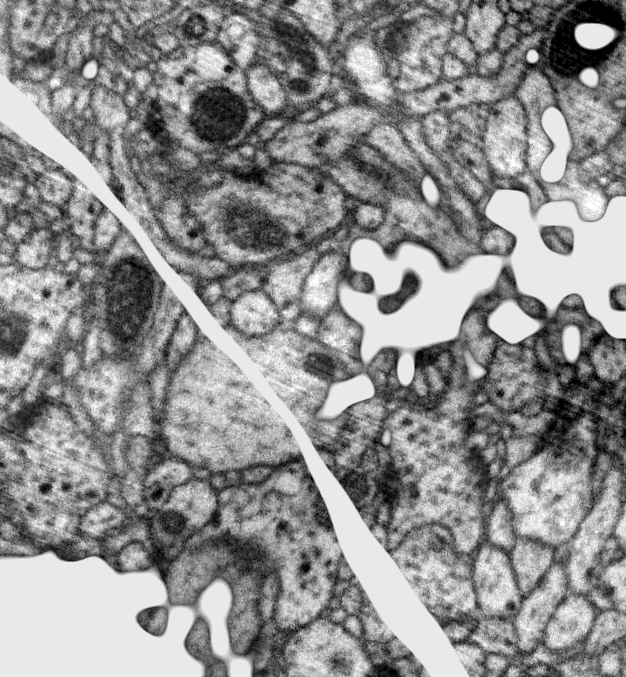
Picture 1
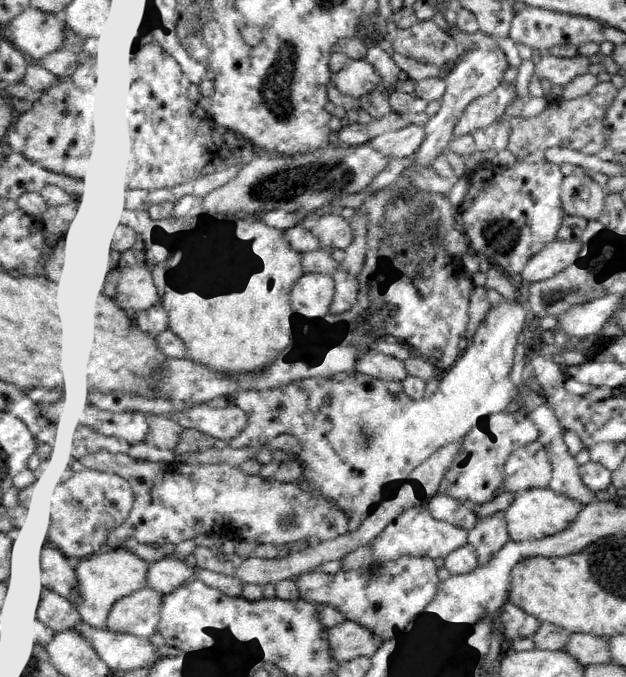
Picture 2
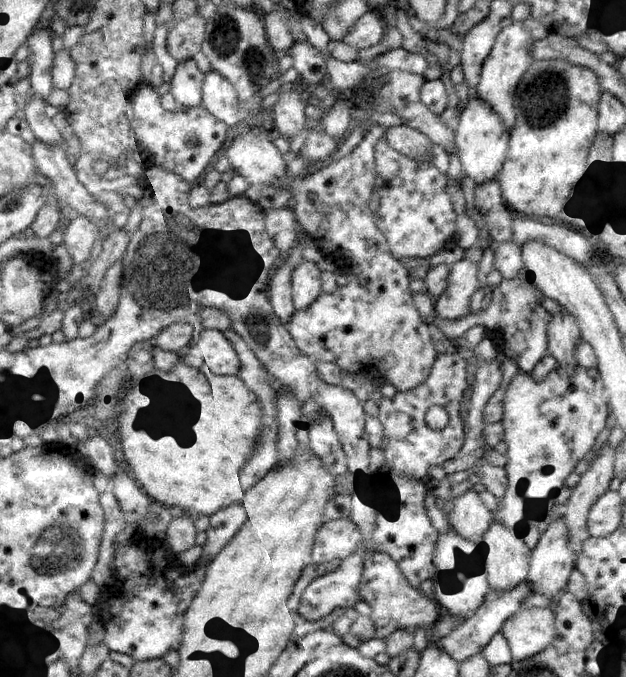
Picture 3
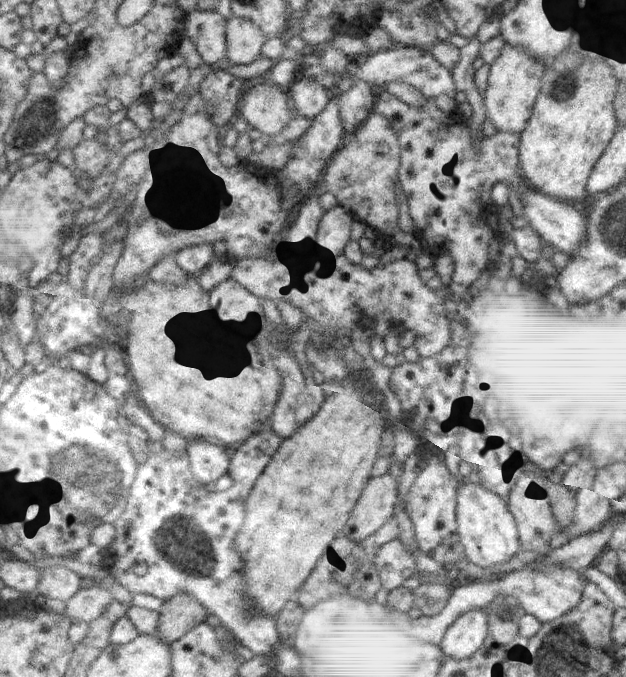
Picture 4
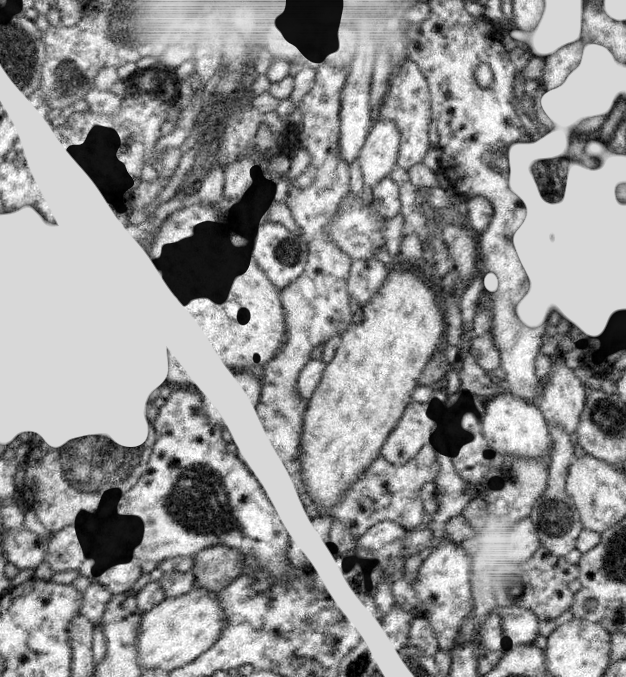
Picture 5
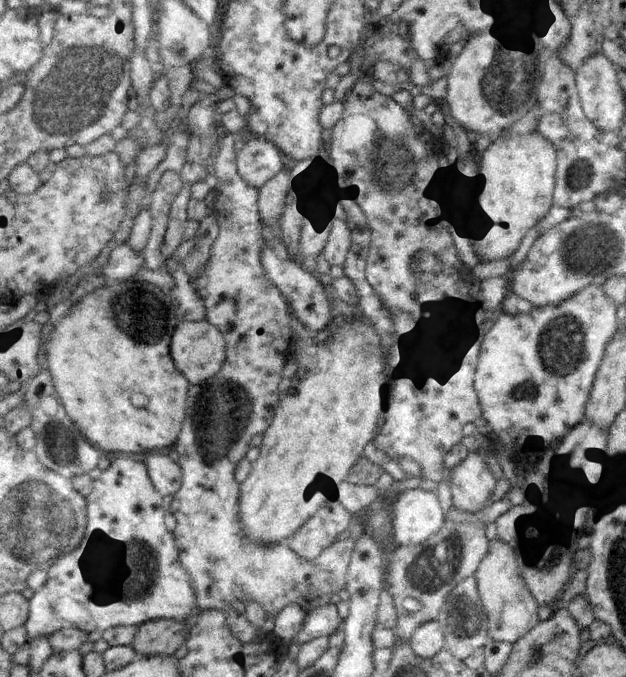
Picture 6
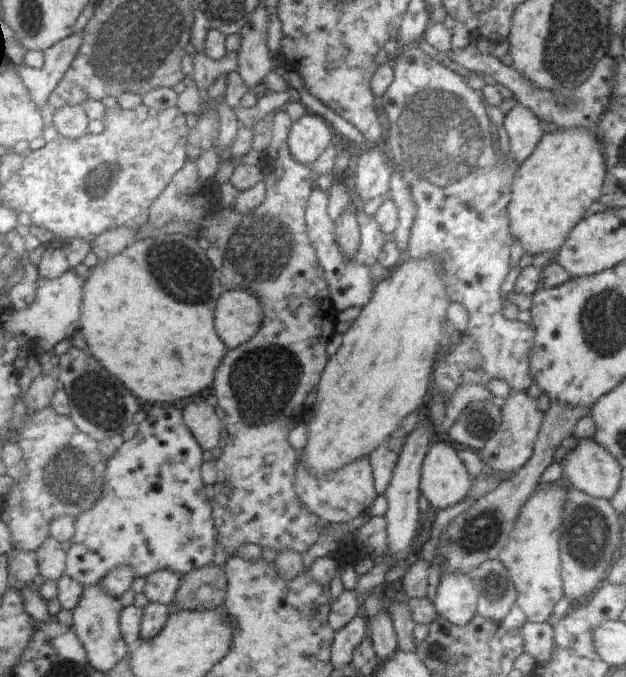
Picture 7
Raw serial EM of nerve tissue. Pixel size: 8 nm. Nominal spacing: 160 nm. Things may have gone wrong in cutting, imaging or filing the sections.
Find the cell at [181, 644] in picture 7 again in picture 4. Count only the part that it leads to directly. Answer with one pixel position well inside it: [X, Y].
[127, 675]

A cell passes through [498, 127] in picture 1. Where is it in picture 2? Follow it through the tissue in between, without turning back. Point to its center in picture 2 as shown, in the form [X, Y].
[539, 514]

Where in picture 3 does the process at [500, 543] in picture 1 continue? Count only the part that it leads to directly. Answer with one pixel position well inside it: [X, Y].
[470, 517]

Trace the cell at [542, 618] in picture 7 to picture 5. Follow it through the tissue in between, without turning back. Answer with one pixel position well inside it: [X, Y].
[602, 495]

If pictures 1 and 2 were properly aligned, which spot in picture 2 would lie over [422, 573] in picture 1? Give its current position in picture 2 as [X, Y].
[75, 505]

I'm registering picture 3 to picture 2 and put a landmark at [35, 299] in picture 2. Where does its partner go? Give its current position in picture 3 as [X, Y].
[198, 619]

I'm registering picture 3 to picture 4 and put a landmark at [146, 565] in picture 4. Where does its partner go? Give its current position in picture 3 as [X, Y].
[125, 626]

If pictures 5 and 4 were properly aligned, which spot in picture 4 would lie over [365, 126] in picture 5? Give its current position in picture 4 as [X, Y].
[329, 191]

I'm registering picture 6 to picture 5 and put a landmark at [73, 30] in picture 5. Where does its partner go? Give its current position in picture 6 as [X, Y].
[8, 114]

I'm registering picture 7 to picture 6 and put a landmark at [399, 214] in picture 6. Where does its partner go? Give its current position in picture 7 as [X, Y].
[450, 185]

